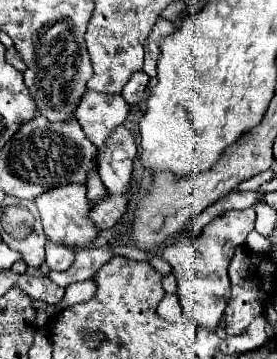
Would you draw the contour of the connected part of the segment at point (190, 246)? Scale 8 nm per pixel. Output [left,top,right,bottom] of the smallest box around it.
[159,207,255,333]

